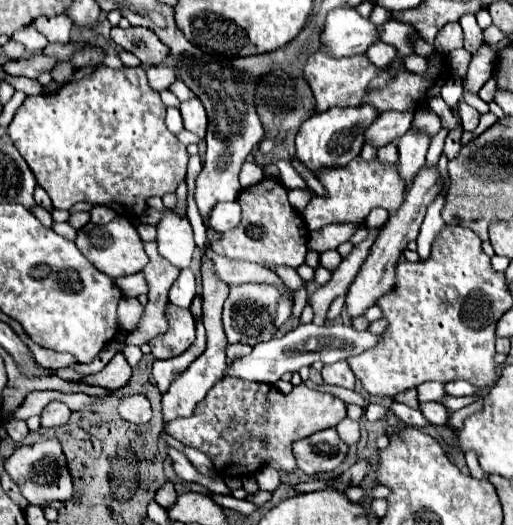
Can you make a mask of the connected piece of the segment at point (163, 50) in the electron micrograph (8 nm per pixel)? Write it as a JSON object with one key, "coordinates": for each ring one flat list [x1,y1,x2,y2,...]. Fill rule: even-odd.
{"coordinates":[[114,27,112,39,126,51,134,53,142,61,142,65,148,67,160,65,168,55,168,47,164,47,164,43,146,27,130,27,130,29]]}

